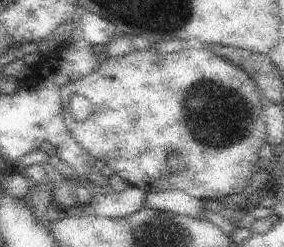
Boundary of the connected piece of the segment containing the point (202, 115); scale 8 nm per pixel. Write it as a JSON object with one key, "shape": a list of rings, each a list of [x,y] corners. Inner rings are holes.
{"shape":[[[205,45],[199,49],[187,48],[177,50],[176,52],[167,52],[166,54],[162,54],[155,50],[154,47],[151,47],[151,49],[146,49],[145,51],[134,49],[119,57],[103,56],[100,66],[93,73],[89,73],[77,81],[64,85],[60,91],[60,98],[65,123],[69,131],[73,134],[75,141],[93,157],[110,165],[114,170],[113,173],[119,175],[121,179],[130,183],[131,186],[135,185],[141,188],[147,194],[155,191],[183,190],[191,197],[197,199],[219,200],[232,194],[241,193],[251,183],[253,173],[260,169],[259,151],[261,151],[261,147],[265,145],[268,138],[266,119],[262,108],[264,102],[263,95],[255,85],[253,79],[245,71],[237,67],[234,63],[227,61],[224,57],[217,55]],[[73,94],[84,95],[91,102],[93,113],[85,121],[75,121],[73,114],[69,111],[70,99],[73,97]],[[171,153],[177,153],[177,155],[183,157],[183,163],[185,163],[184,169],[176,173],[169,172],[169,169],[167,169],[167,159],[169,159]]]}

